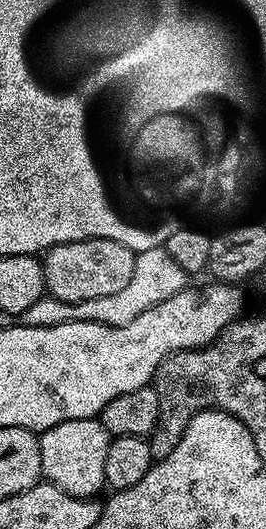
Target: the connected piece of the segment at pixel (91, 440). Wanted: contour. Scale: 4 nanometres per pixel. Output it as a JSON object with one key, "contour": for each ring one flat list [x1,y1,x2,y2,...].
{"contour":[[100,418,72,419,63,421,51,429,40,432,39,457,41,458,41,474,48,482,58,487,63,493,80,499,92,499,100,496,101,490,106,490,105,466,107,462,107,449,109,448,110,435,103,429]]}

